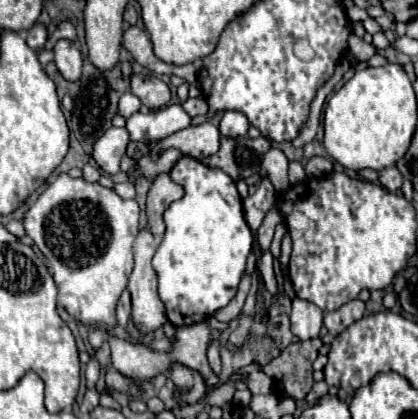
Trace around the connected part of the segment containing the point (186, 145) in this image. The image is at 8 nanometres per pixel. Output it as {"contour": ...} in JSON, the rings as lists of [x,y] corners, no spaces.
{"contour":[[[200,123],[200,125],[190,125],[186,129],[176,131],[174,135],[159,140],[156,143],[156,151],[152,153],[152,159],[159,159],[160,155],[173,147],[182,151],[182,155],[194,157],[198,161],[204,161],[206,157],[214,155],[218,151],[218,127],[214,123]]]}

